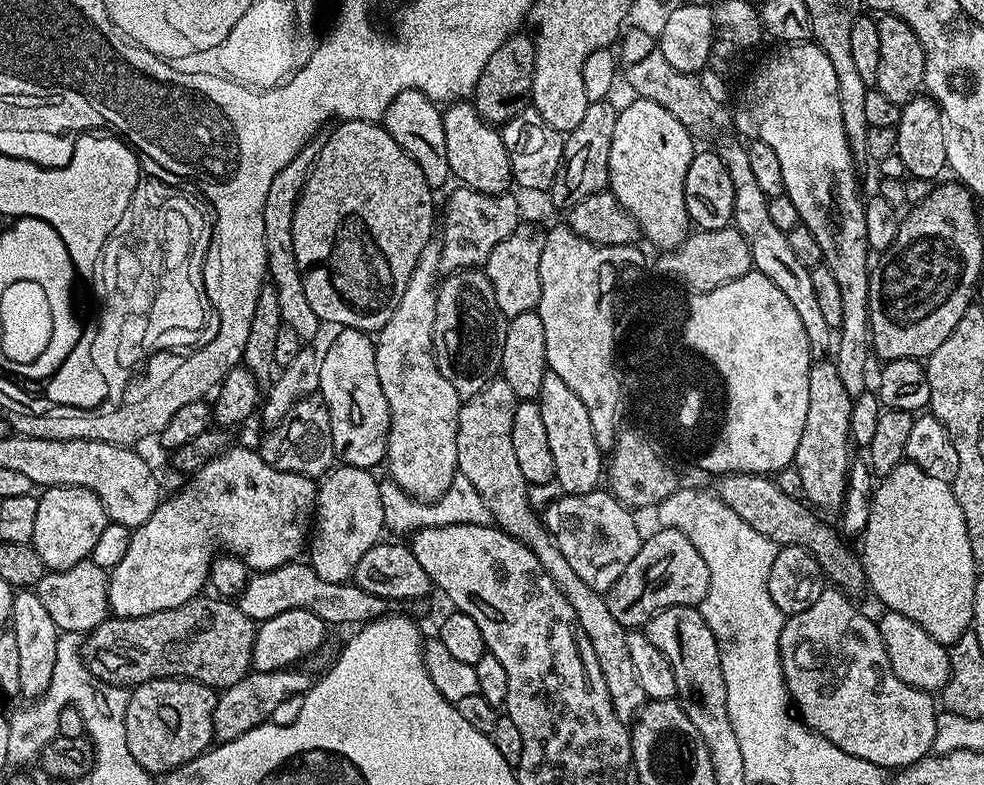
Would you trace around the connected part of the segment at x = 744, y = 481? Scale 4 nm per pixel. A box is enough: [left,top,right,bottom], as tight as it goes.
[715,472,865,594]

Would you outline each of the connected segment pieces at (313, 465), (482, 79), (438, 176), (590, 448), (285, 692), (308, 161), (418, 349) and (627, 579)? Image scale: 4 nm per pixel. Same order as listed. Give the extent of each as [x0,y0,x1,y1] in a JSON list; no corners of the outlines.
[[258,394,337,478],[474,34,534,126],[382,88,452,190],[538,371,606,496],[212,666,314,742],[262,139,322,342],[375,238,462,500],[606,528,710,630]]

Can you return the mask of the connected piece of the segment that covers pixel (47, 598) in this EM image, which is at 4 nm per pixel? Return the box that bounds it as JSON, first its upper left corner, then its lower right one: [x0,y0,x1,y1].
[34,558,109,632]

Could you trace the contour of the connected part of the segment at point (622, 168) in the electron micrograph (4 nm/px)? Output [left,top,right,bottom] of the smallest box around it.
[608,99,694,250]

